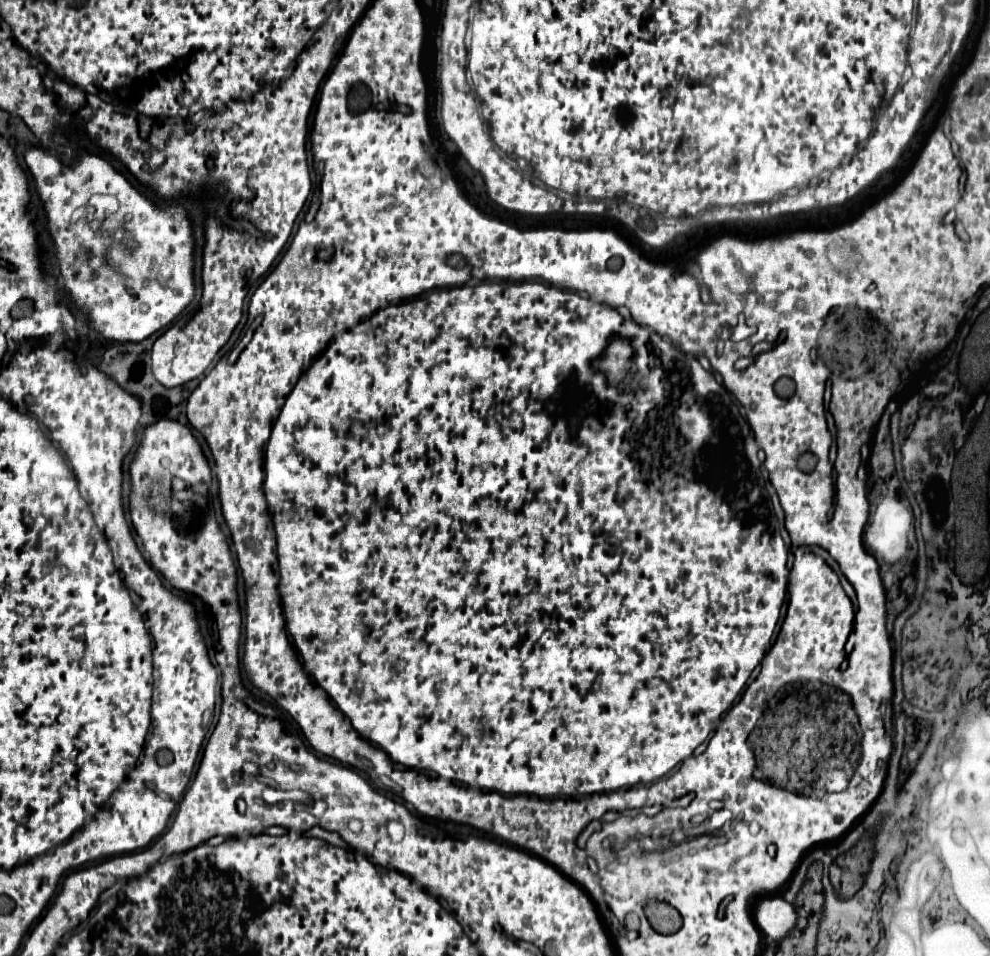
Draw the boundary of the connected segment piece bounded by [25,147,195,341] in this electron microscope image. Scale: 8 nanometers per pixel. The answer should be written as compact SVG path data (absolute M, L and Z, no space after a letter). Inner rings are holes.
M29 147L25 163L47 211L47 229L55 239L65 287L75 303L89 313L95 331L115 341L143 341L167 327L191 303L195 293L193 237L189 215L183 207L155 207L99 155L81 153L77 163L67 167L53 153ZM93 193L115 195L119 201L117 213L107 215L119 225L113 235L99 231L103 225L99 219L75 221L73 211L87 203Z

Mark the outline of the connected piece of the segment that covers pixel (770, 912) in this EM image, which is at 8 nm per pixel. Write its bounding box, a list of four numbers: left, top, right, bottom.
[753,897,797,939]

